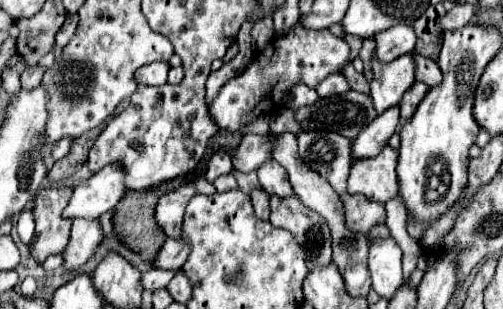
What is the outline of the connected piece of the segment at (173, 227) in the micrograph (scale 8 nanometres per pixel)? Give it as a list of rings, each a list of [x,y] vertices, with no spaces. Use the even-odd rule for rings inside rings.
[[[204,177],[182,185],[180,189],[166,193],[158,205],[156,205],[156,221],[162,227],[162,231],[168,237],[180,237],[182,235],[182,221],[184,221],[184,211],[186,205],[190,203],[190,199],[196,193],[204,193],[204,195],[214,195],[216,187],[212,183],[208,183]]]

